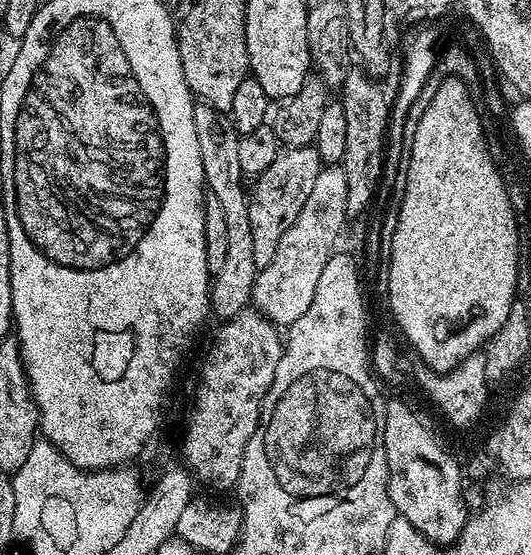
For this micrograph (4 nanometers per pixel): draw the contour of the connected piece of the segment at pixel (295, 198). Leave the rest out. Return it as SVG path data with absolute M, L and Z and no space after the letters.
M313 145L296 147L295 149L279 148L276 160L253 182L249 194L250 210L248 220L252 222L253 259L256 259L258 270L264 269L272 262L280 239L296 222L300 211L304 211L304 203L308 203L308 195L312 195L312 183L316 183L316 175L323 169L317 149Z

